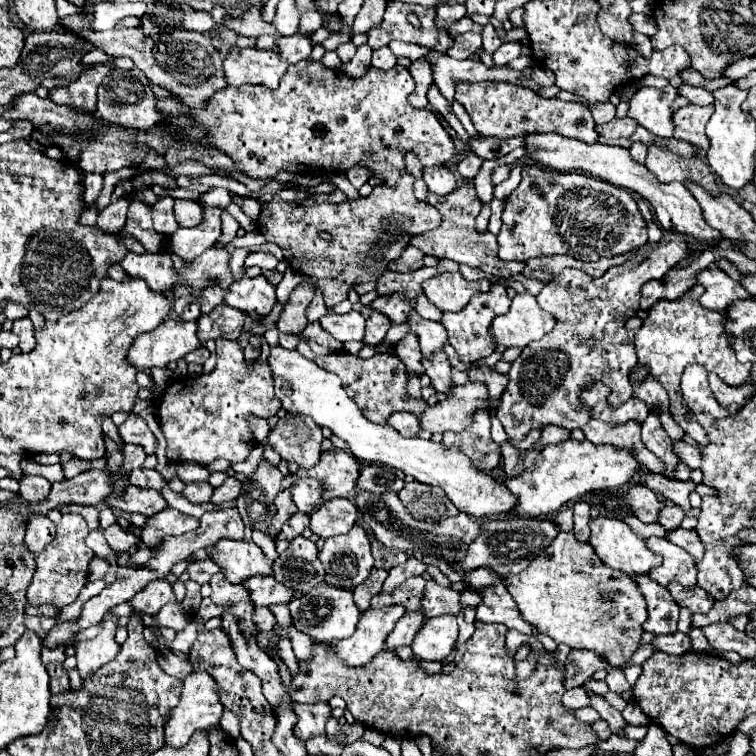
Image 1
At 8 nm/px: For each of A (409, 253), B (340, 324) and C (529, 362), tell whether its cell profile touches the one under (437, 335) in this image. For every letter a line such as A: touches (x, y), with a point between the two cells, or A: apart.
A: apart
B: apart
C: apart

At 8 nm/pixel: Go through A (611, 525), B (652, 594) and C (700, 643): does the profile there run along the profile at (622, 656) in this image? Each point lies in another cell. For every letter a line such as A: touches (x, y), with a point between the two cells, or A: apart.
A: touches (607, 564)
B: touches (645, 602)
C: apart

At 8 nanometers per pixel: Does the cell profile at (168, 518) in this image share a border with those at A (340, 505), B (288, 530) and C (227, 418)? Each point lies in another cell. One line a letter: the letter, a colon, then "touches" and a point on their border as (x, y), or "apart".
A: apart
B: apart
C: apart

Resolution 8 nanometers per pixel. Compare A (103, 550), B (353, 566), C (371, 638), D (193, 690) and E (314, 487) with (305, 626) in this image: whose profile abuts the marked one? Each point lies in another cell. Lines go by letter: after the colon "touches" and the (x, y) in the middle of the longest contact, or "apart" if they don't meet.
A: apart
B: touches (338, 585)
C: touches (353, 631)
D: apart
E: apart

